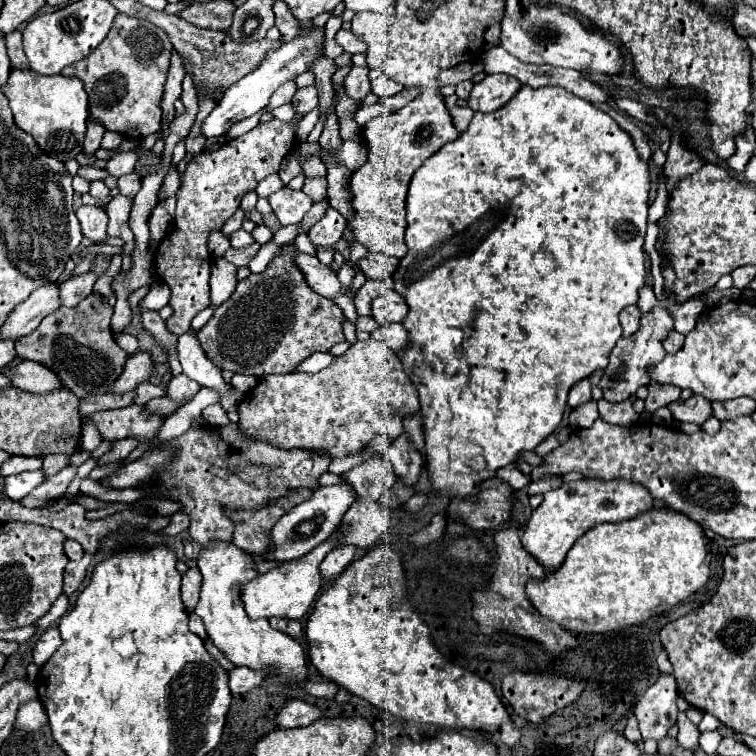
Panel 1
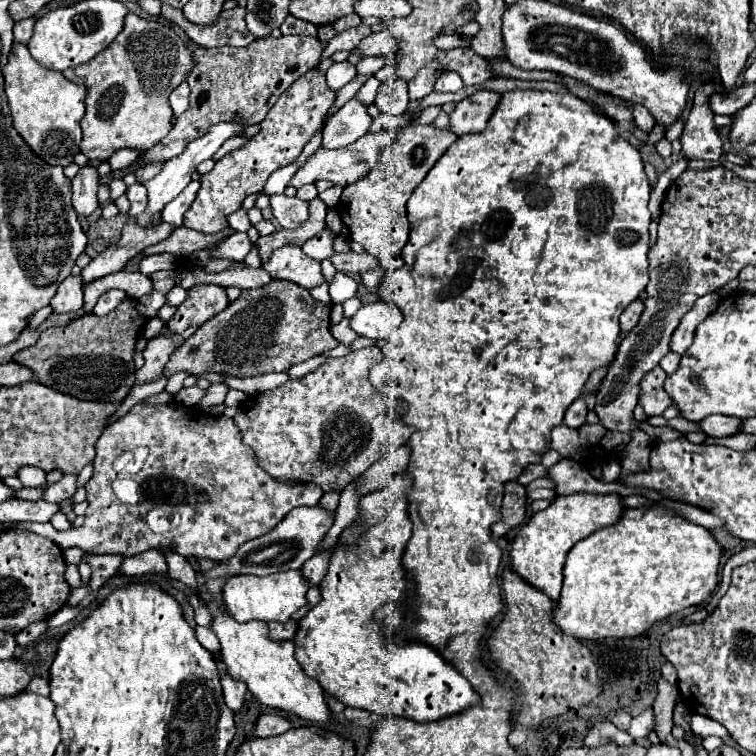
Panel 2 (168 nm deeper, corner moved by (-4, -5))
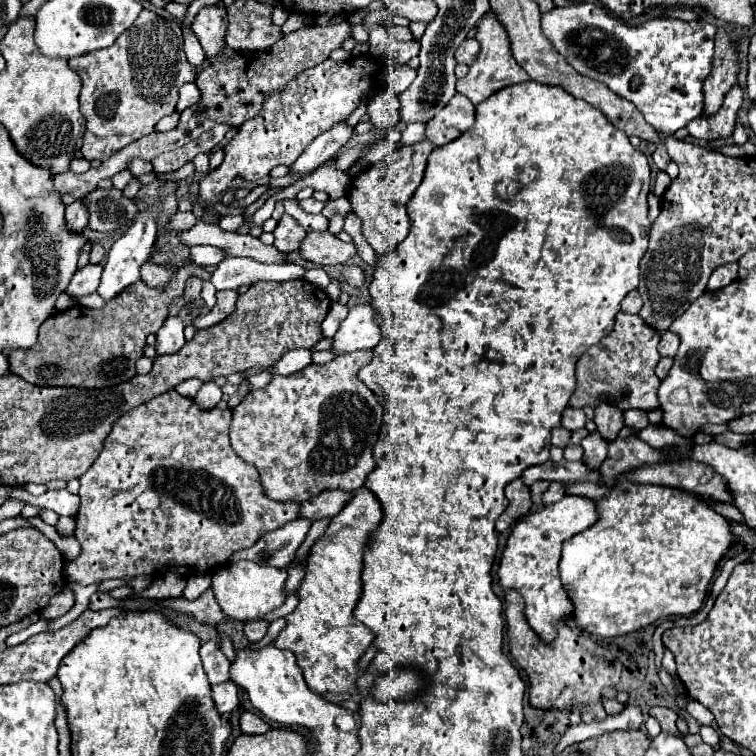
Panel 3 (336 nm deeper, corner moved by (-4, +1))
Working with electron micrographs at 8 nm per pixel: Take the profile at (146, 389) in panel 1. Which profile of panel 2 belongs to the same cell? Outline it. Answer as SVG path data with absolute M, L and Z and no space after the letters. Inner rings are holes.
M198 386L182 388L175 396L177 403L185 405L186 407L197 405L205 395L205 390Z

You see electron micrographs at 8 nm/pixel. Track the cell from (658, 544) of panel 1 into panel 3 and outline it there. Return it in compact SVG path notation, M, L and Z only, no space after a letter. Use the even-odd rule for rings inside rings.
M619 483L617 487L613 487L611 495L597 501L597 511L599 511L599 519L593 527L589 527L583 533L577 533L575 537L571 537L563 543L563 555L561 555L561 563L559 563L563 587L565 587L571 603L573 603L573 623L581 631L587 631L587 633L593 633L593 635L599 635L599 637L619 637L619 635L625 635L625 633L633 633L641 627L647 627L647 625L651 625L659 619L665 619L665 617L693 615L703 607L703 601L707 597L707 587L713 579L715 567L735 539L733 533L729 531L729 523L727 523L725 517L715 513L703 499L699 499L697 495L693 495L689 491L673 489L673 487L659 487L659 485L635 485L635 483Z

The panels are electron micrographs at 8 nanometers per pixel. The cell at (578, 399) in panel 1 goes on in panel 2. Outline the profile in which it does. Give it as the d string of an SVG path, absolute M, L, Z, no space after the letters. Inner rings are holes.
M579 397L577 401L573 401L573 405L565 411L565 419L563 423L571 429L579 429L583 423L585 423L585 417L587 417L587 407L585 407L585 401L583 397Z

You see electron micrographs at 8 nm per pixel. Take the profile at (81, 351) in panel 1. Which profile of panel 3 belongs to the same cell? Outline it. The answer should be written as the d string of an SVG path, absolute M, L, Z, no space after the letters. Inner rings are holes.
M190 264L177 269L175 279L167 285L165 291L149 289L143 281L137 281L123 289L117 297L107 301L103 309L87 309L75 305L49 317L39 327L39 339L35 347L9 353L11 373L21 375L27 383L33 385L85 389L113 387L117 383L133 379L135 361L143 355L145 337L149 333L155 333L163 325L163 321L167 319L167 305L171 303L171 299L183 293L185 281L191 275L209 279L209 271L205 271L202 266Z

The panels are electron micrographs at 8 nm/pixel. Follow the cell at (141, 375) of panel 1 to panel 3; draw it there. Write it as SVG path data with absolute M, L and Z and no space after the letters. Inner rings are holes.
M169 317L163 327L155 333L155 351L157 355L167 355L167 353L175 353L185 345L185 337L183 337L183 323L179 317Z

